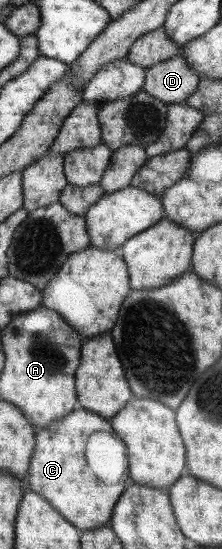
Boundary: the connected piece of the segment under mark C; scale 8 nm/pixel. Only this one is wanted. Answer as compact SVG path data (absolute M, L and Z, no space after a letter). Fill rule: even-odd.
M76 407L68 415L50 421L46 427L38 430L34 437L35 443L25 487L48 500L54 506L54 510L69 523L72 522L72 526L79 532L85 531L86 528L104 526L110 520L112 509L124 492L124 482L129 477L125 444L118 438L110 446L100 446L102 452L88 452L88 438L92 434L104 432L108 436L114 436L110 426L106 419L92 411ZM90 464L106 464L104 470L108 472L108 478L98 478L92 472Z

